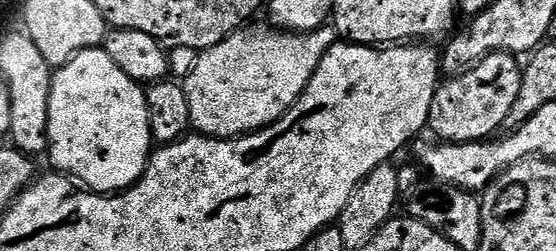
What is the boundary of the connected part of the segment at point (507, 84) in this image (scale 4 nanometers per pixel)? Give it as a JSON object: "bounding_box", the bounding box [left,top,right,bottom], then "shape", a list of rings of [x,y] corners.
{"bounding_box":[428,52,523,144],"shape":[[[496,52],[484,56],[475,66],[464,71],[463,74],[450,76],[439,85],[430,109],[430,121],[428,123],[429,133],[434,133],[435,139],[446,144],[457,144],[460,142],[480,142],[497,135],[502,130],[504,120],[508,112],[512,112],[512,104],[516,104],[516,96],[520,96],[520,80],[522,79],[523,67],[518,66],[519,59],[513,54]]]}

